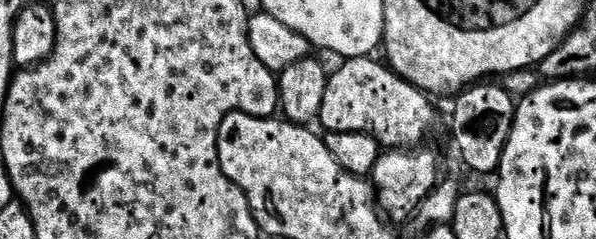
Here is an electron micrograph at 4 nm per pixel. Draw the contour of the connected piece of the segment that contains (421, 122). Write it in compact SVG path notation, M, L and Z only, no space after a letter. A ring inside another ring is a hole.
M357 56L354 58L347 58L342 61L343 64L336 72L332 71L327 77L327 89L325 90L325 102L321 102L321 110L319 111L318 123L324 124L324 129L327 132L364 132L369 134L377 141L384 149L387 150L407 150L412 146L419 146L423 140L423 131L430 126L435 120L435 108L432 97L428 96L426 92L422 92L419 88L414 88L408 80L402 80L390 66L386 63L380 62L378 64L375 58L371 56Z

